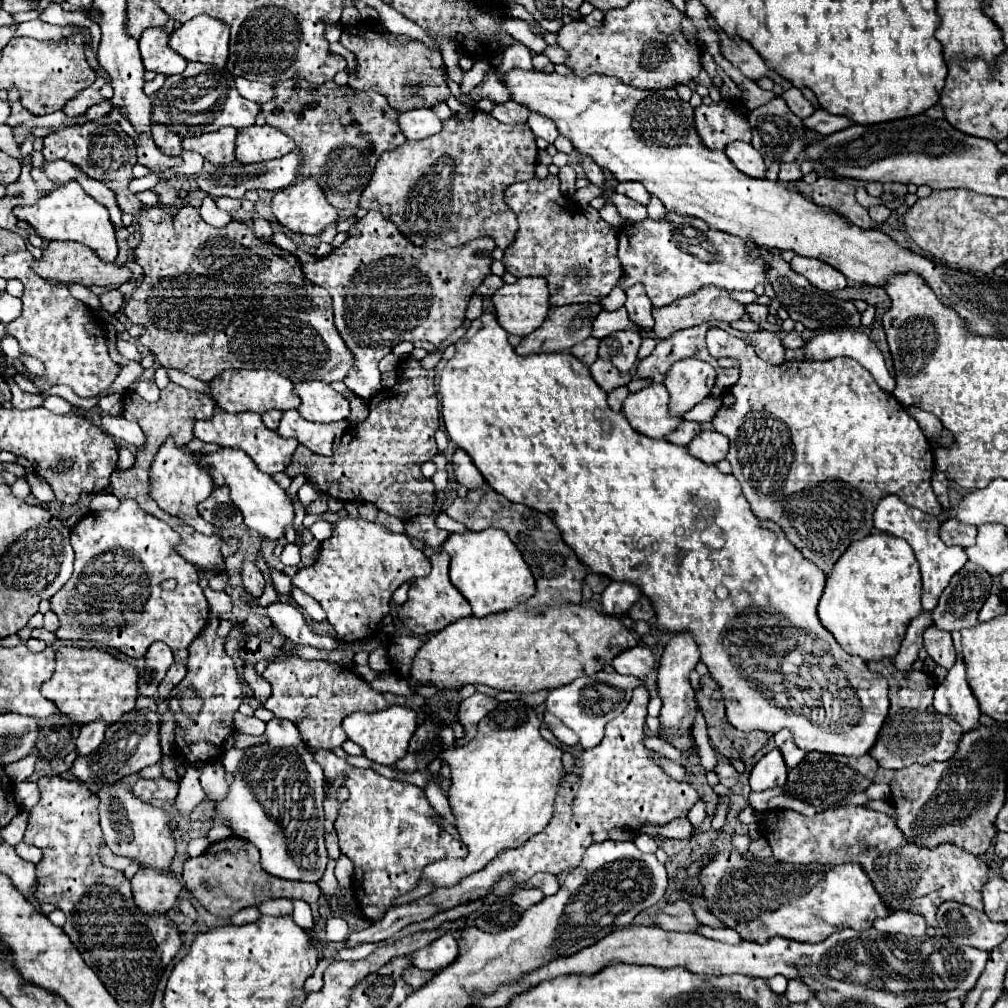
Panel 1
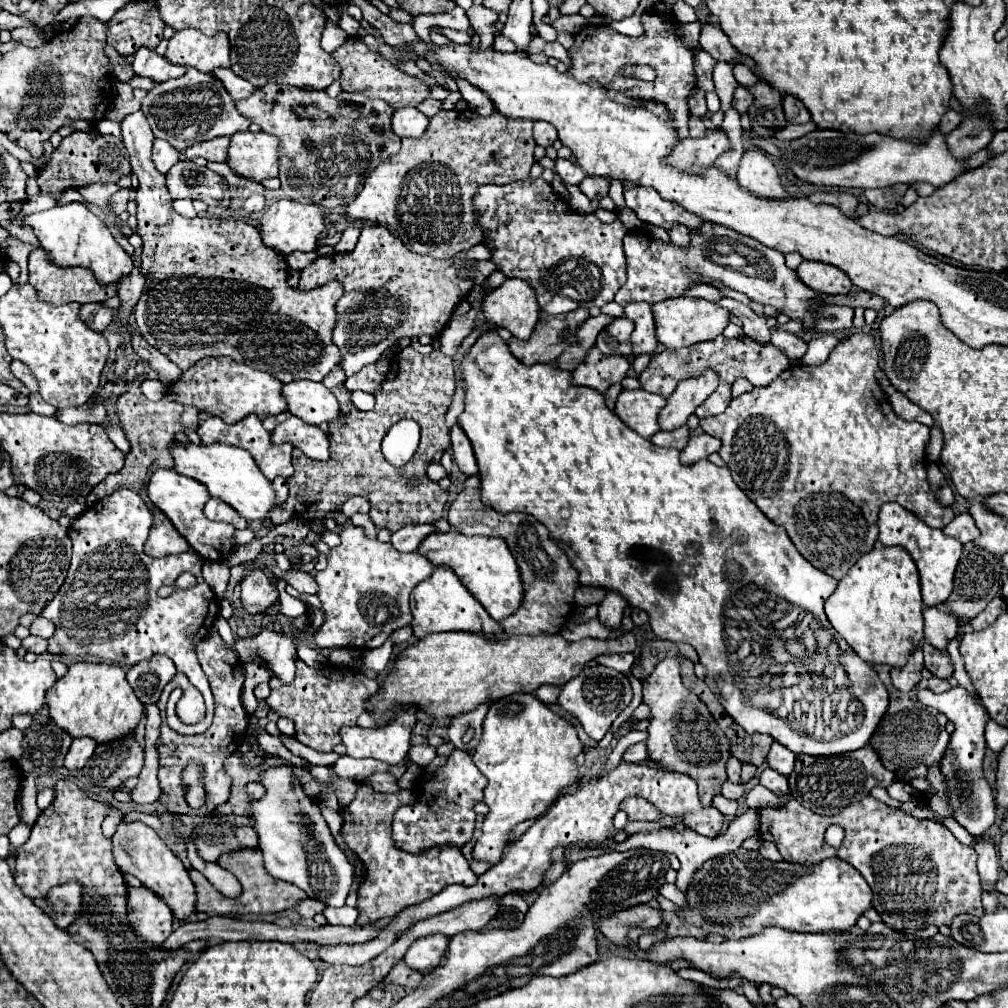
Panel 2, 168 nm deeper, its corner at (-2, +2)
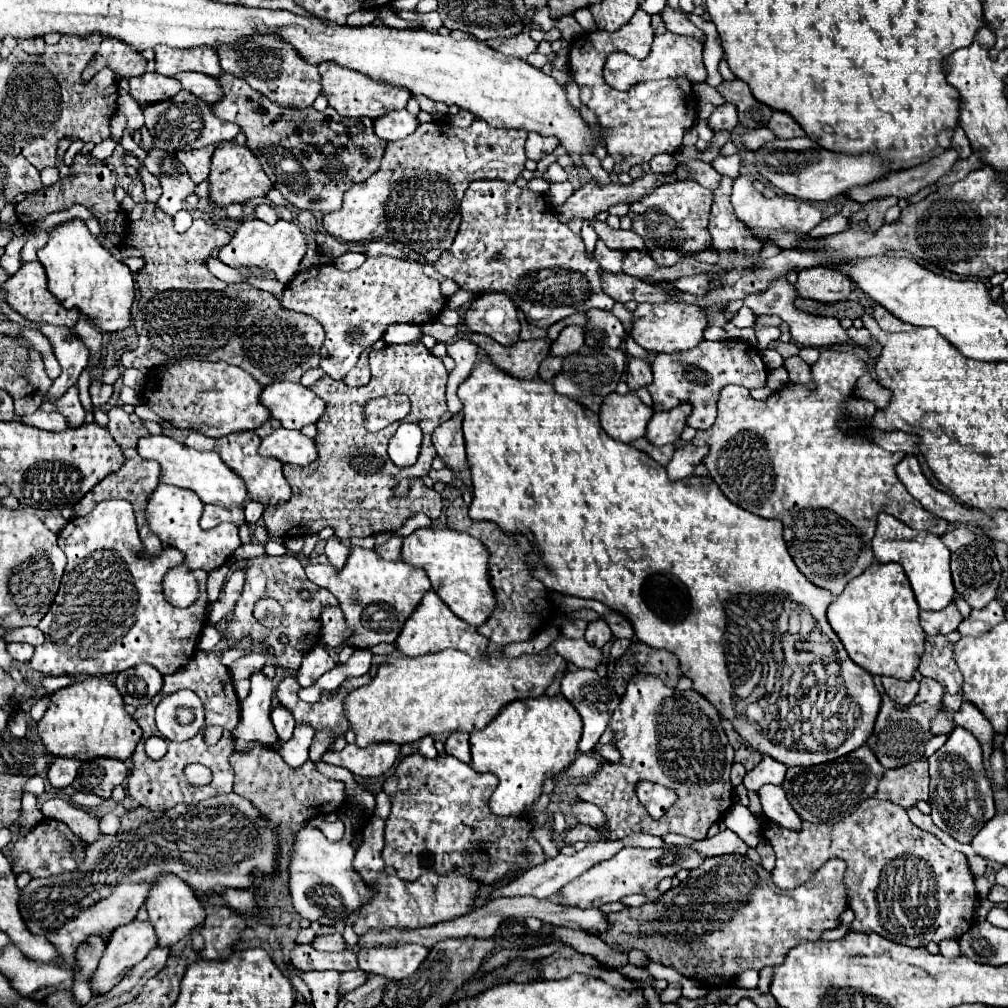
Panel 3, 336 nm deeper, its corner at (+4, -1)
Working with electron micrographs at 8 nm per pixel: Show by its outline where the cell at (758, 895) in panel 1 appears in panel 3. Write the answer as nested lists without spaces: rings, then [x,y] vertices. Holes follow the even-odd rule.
[[[725,854],[707,858],[699,868],[689,872],[689,878],[681,882],[681,886],[671,888],[661,898],[639,908],[623,908],[621,912],[607,914],[607,930],[591,930],[589,934],[597,934],[607,946],[619,946],[625,952],[631,952],[633,948],[641,950],[651,962],[671,966],[685,978],[693,978],[703,986],[729,986],[729,980],[735,980],[749,968],[761,970],[765,966],[783,964],[785,952],[789,952],[789,948],[795,948],[807,940],[815,942],[823,930],[839,926],[839,916],[847,908],[843,886],[845,868],[847,866],[843,860],[829,860],[813,874],[809,882],[795,888],[791,894],[781,894],[781,890],[773,886],[771,874],[759,864],[751,862],[747,856]]]

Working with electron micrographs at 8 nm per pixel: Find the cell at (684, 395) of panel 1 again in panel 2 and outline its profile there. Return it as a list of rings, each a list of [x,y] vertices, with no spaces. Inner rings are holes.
[[[713,369],[703,371],[697,377],[683,379],[667,399],[667,405],[659,413],[659,425],[665,431],[673,431],[687,423],[689,415],[717,389],[719,375]]]

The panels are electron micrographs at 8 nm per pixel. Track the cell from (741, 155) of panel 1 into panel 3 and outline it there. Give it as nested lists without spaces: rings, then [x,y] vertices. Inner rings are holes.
[[[741,174],[733,182],[731,204],[733,204],[733,212],[735,212],[737,220],[741,220],[749,228],[749,234],[755,240],[765,244],[773,232],[781,232],[781,230],[783,232],[809,232],[811,228],[815,228],[823,220],[823,214],[813,204],[807,204],[803,200],[782,200],[783,198],[789,198],[786,195],[765,198],[761,192],[757,192],[753,188],[753,182],[755,180],[753,180],[751,174]]]

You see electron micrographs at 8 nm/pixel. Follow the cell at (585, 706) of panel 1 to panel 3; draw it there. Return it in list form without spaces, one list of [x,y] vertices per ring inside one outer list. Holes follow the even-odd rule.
[[[575,670],[575,672],[567,672],[561,680],[561,694],[577,708],[577,712],[583,718],[583,736],[579,742],[579,750],[581,752],[589,752],[595,748],[595,744],[599,742],[601,734],[607,728],[607,722],[611,718],[611,714],[617,710],[619,706],[619,696],[615,694],[613,686],[607,682],[607,678],[601,678],[595,670]]]

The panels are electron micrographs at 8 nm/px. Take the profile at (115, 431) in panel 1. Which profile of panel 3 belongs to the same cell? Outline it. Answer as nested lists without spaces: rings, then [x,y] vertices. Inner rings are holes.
[[[37,410],[37,412],[33,412],[29,416],[21,416],[17,420],[27,424],[27,426],[37,426],[41,430],[65,430],[67,428],[67,422],[65,422],[65,418],[59,412]]]

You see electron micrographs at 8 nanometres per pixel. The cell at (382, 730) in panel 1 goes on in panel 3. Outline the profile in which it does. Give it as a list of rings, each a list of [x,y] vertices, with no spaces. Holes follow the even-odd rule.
[[[347,744],[341,752],[327,750],[321,760],[333,766],[347,768],[349,772],[361,778],[379,778],[395,764],[397,756],[397,744],[371,744],[361,750],[355,744]]]

